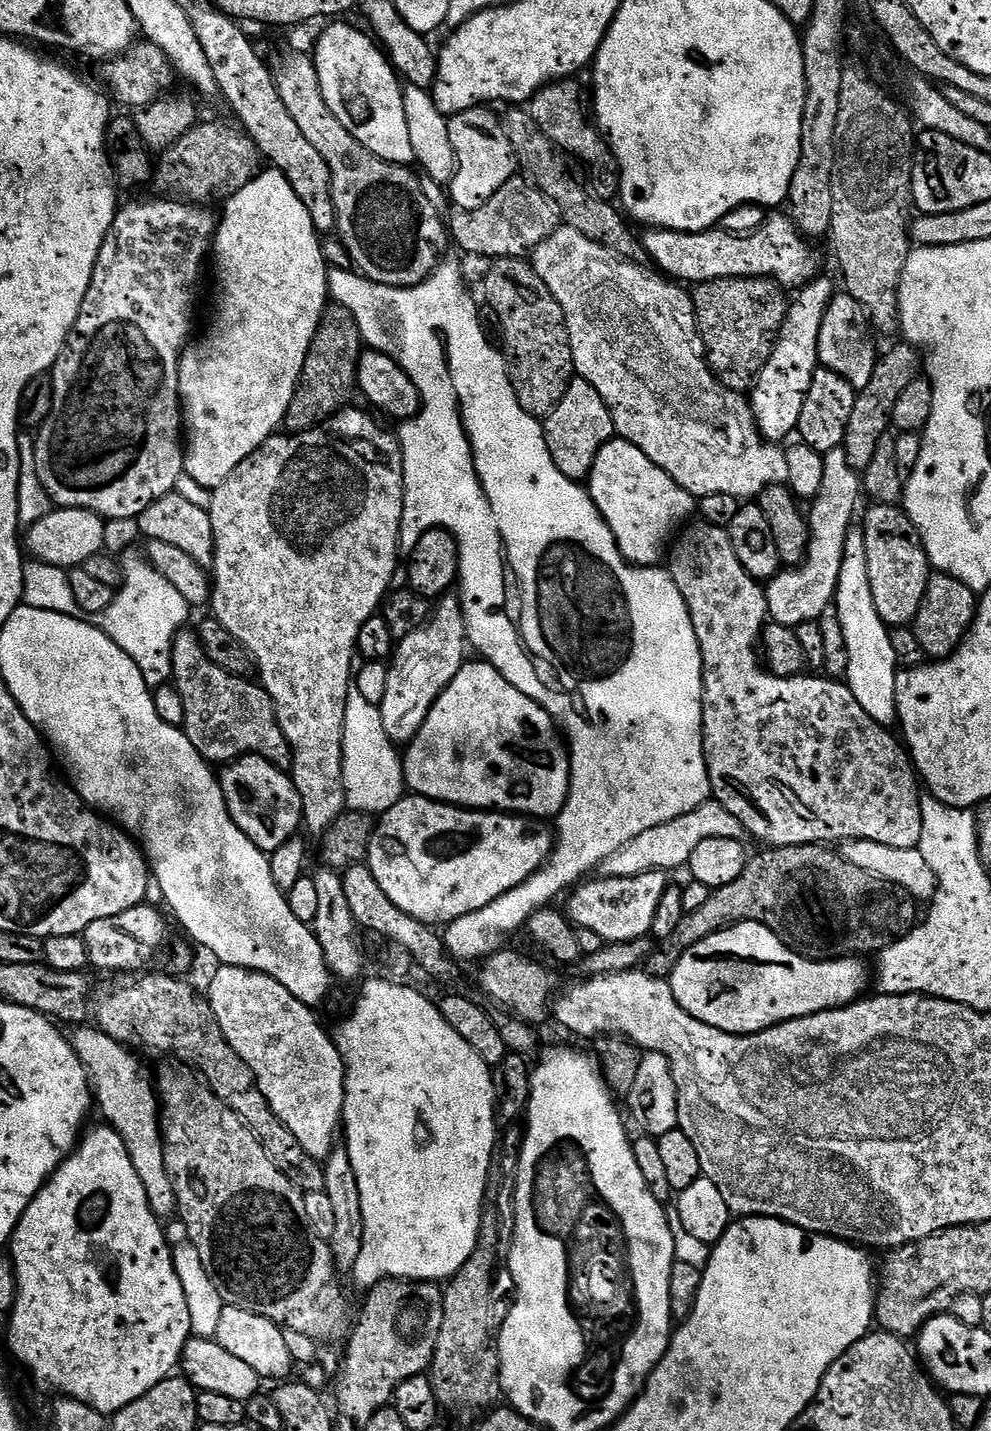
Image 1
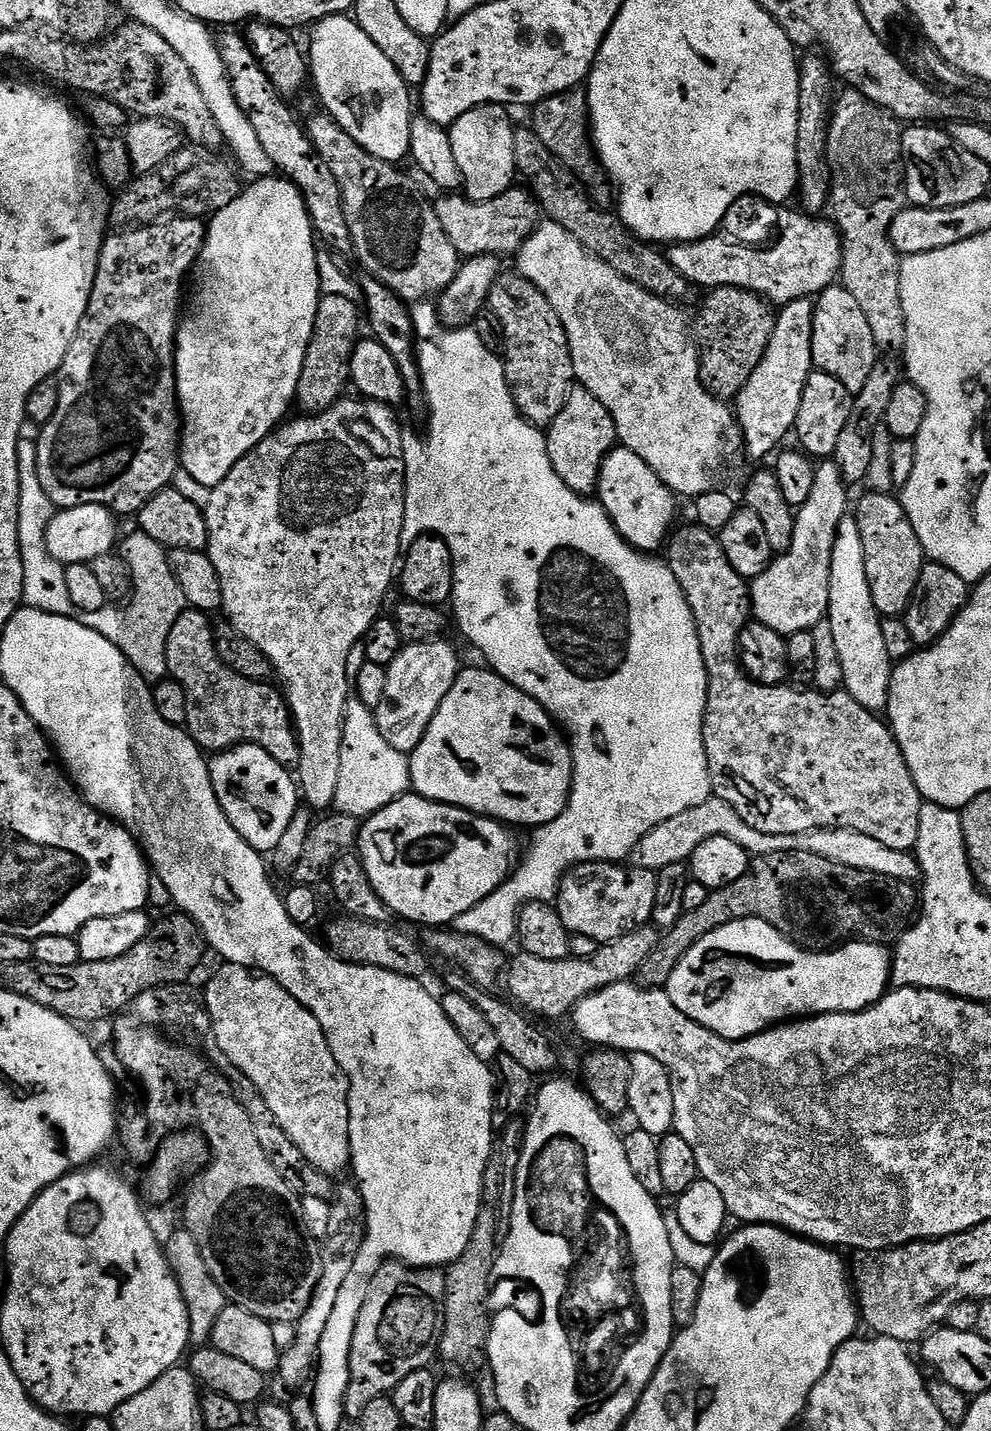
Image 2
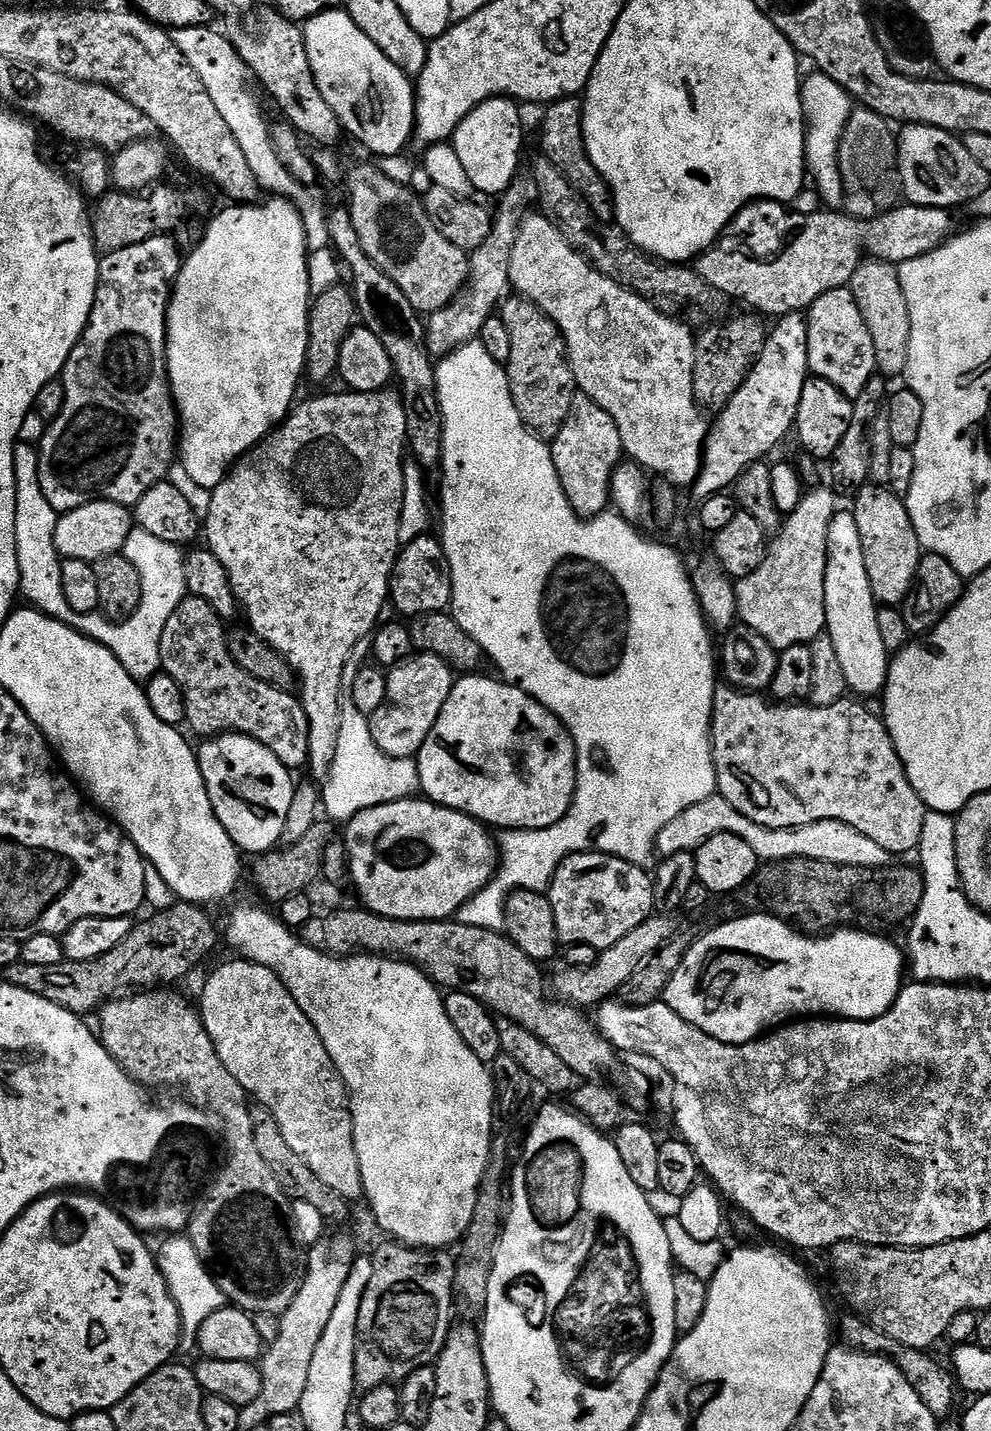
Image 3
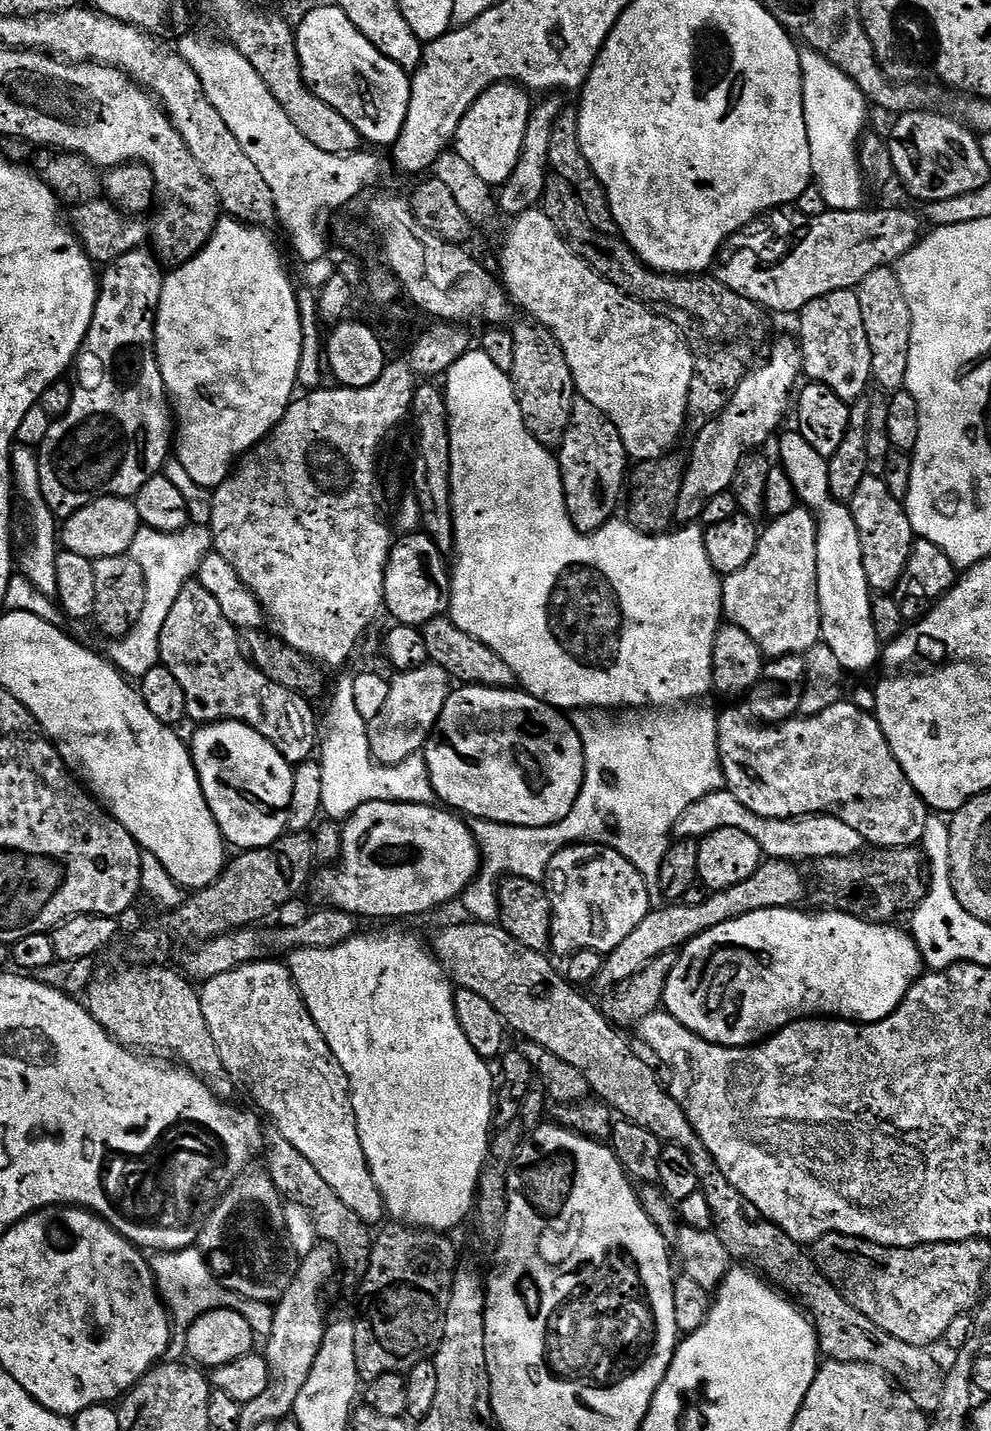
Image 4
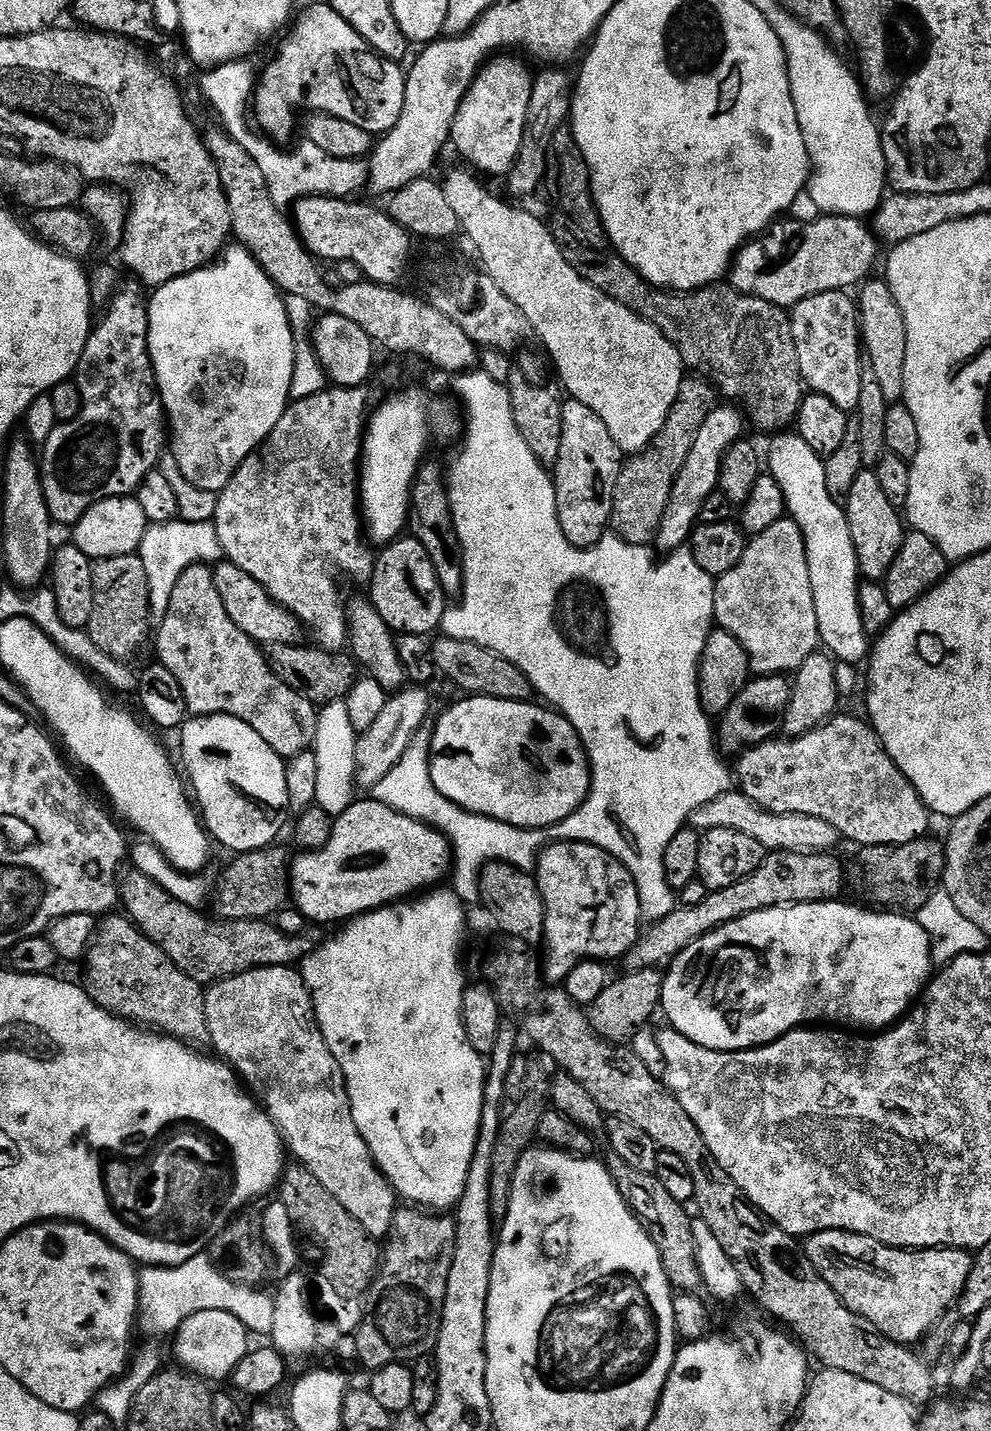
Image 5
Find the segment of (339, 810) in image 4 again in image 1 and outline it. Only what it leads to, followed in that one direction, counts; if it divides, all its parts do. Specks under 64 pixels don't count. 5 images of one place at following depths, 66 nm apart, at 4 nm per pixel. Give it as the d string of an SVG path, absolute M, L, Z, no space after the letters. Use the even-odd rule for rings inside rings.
M356 681L347 687L343 722L343 788L345 805L353 812L369 814L389 812L406 792L401 753L386 734L386 726L382 726L379 705L366 701L359 693Z

